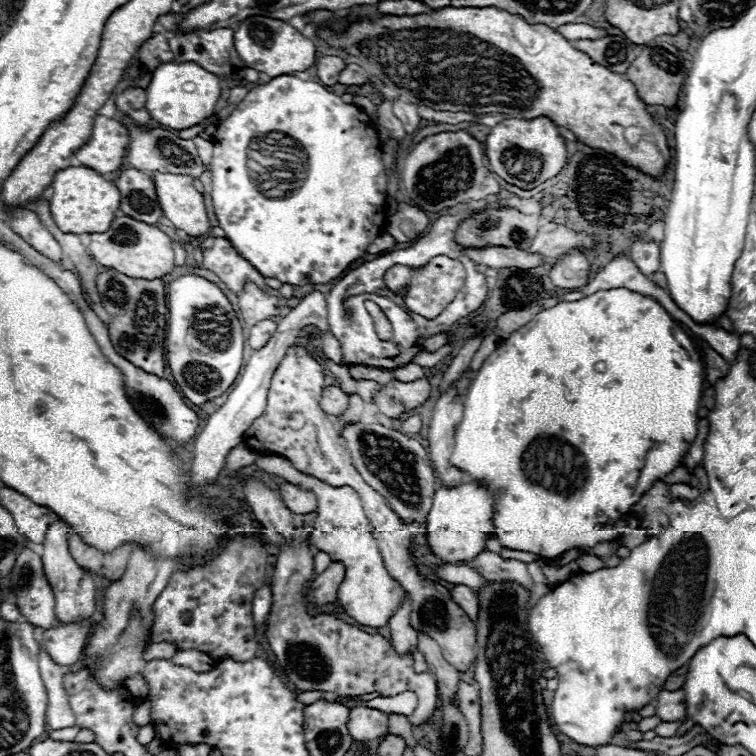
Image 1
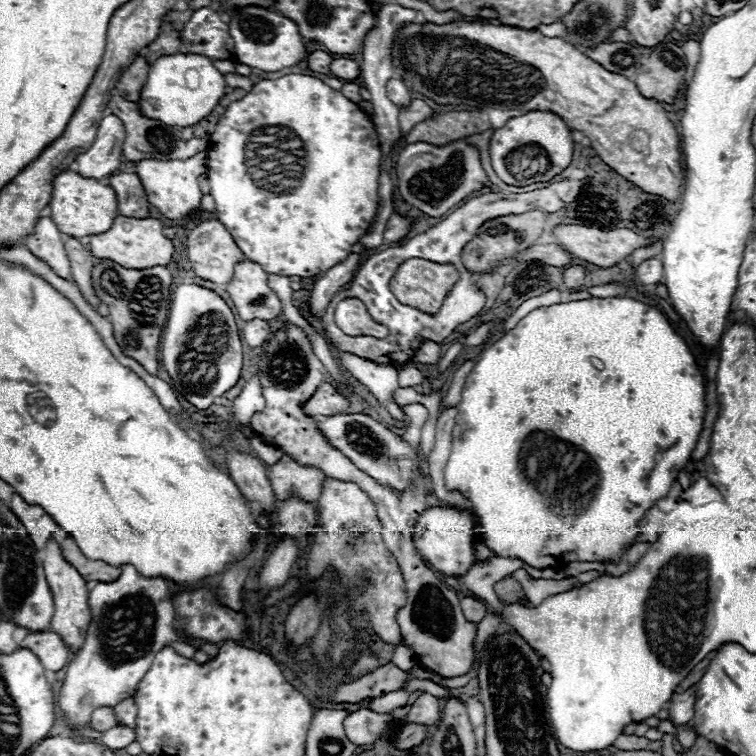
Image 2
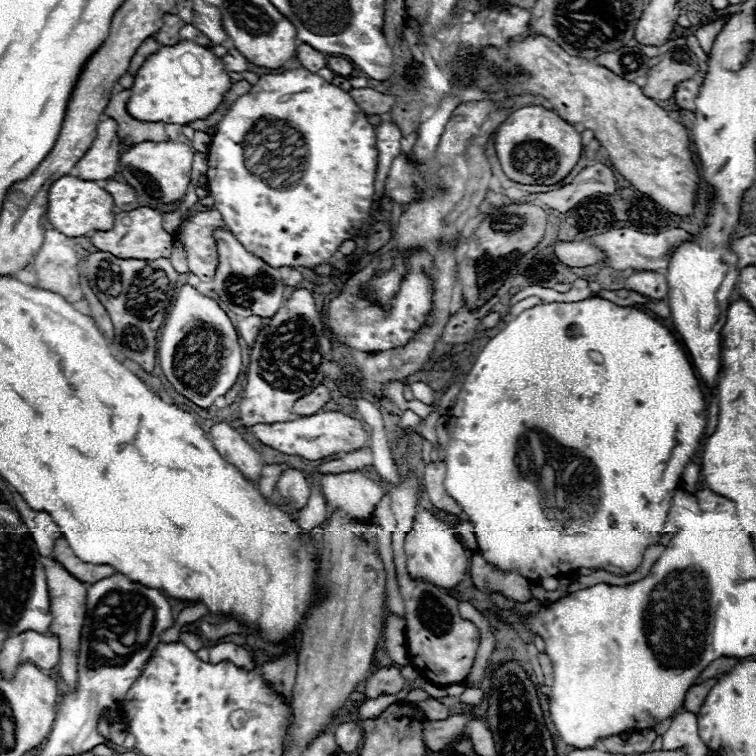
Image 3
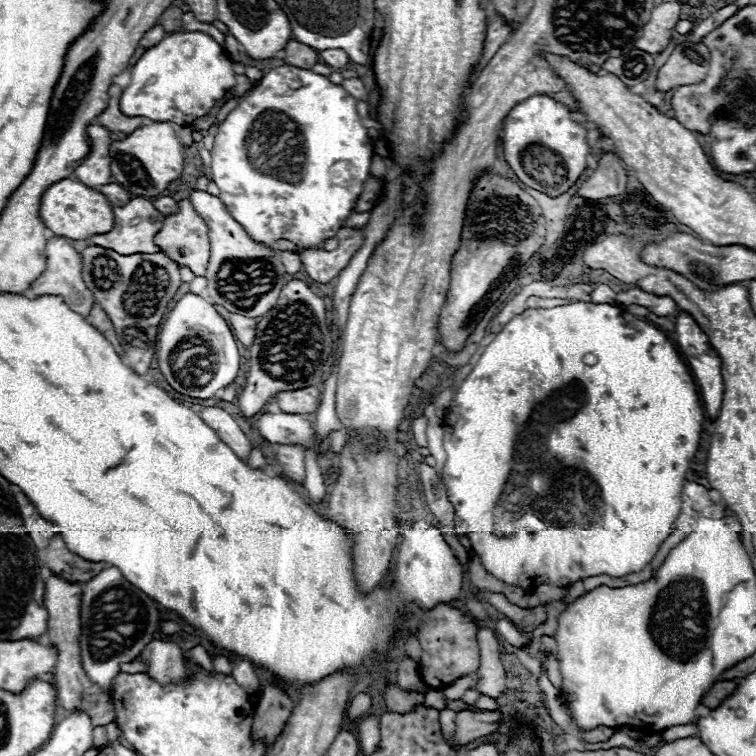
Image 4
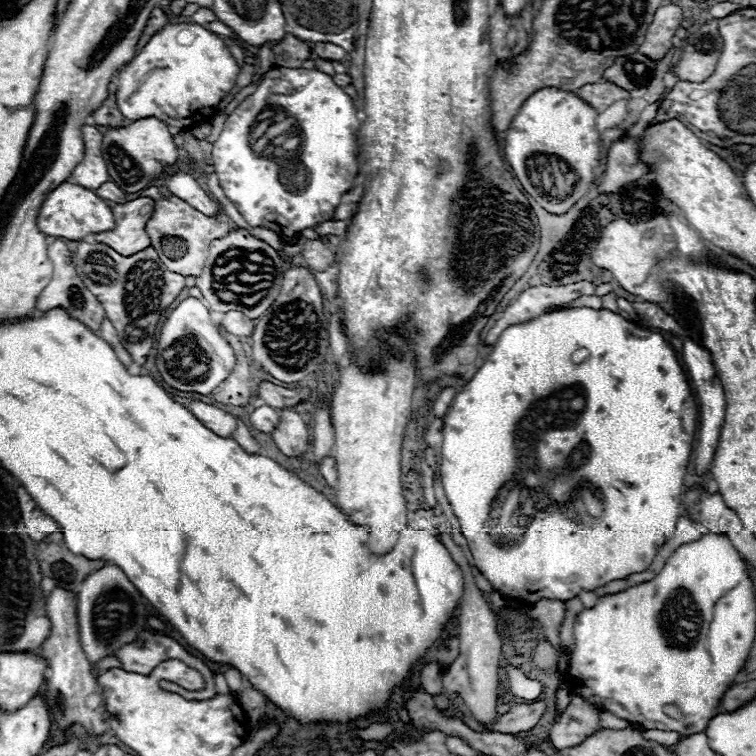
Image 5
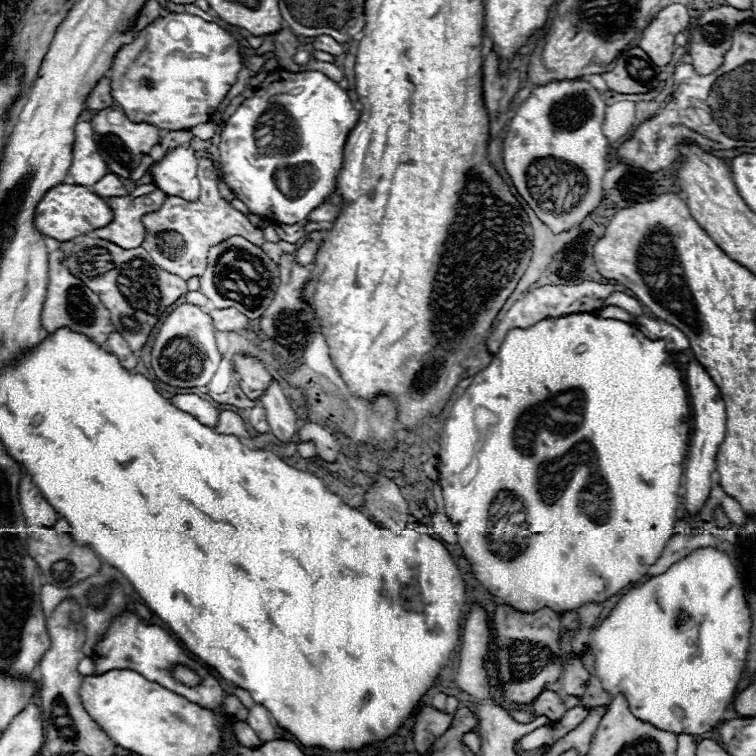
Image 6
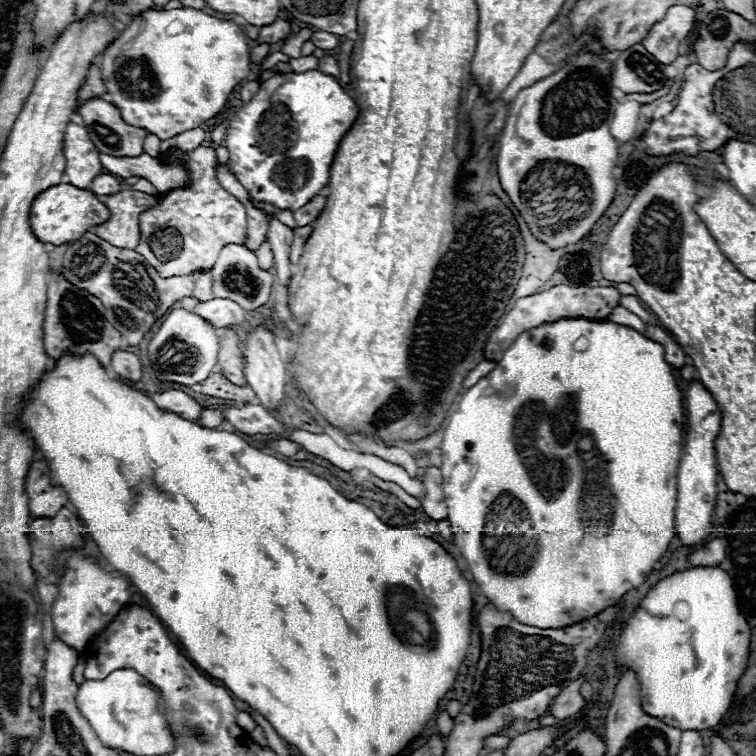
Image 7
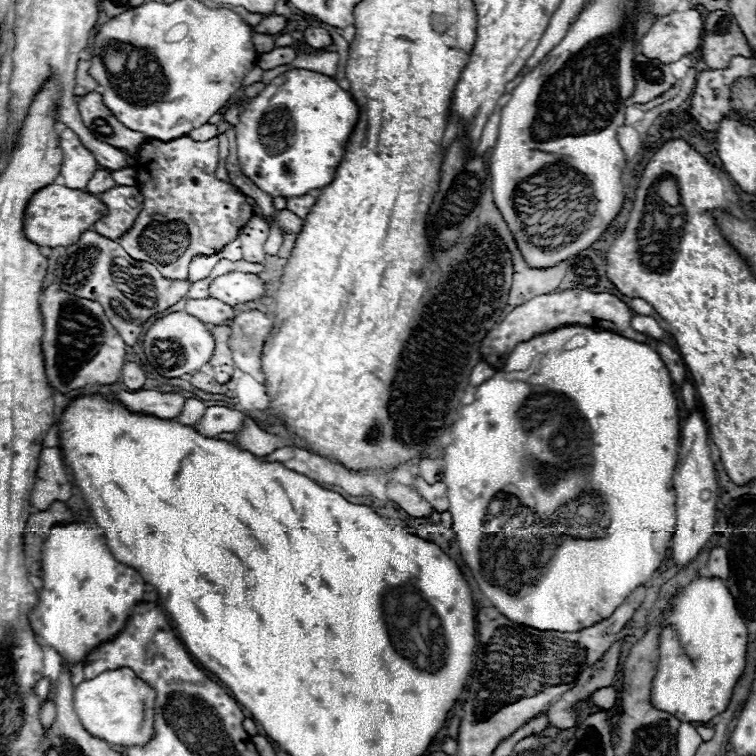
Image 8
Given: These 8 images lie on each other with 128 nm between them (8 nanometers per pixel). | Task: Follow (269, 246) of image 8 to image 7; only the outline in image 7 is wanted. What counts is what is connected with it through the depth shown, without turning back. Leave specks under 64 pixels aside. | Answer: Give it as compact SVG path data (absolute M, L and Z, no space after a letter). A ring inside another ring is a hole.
M256 204L254 206L266 210L268 214L272 214L272 222L270 222L270 230L268 230L268 242L270 242L270 248L274 252L274 268L276 268L276 278L278 278L278 284L282 284L284 288L288 286L290 282L290 276L292 276L292 270L290 270L290 244L292 244L292 230L284 224L280 224L276 220L278 216L278 208L270 206L270 204Z

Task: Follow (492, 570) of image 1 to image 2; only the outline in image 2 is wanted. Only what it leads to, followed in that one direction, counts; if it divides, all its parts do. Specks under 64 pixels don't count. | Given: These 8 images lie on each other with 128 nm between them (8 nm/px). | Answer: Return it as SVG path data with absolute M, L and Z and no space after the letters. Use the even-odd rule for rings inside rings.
M518 568L518 570L514 570L508 576L522 584L528 600L534 606L538 606L548 596L554 596L554 594L560 594L560 592L566 592L570 588L578 588L580 586L580 582L576 578L564 578L564 580L542 580L540 578L540 580L536 580L524 568Z

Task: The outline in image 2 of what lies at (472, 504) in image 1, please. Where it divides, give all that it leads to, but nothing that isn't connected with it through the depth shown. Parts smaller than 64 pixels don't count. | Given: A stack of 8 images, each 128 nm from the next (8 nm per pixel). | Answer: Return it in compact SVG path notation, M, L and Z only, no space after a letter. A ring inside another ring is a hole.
M432 506L422 512L418 524L414 528L414 546L422 554L426 562L430 562L436 570L446 576L462 576L470 564L476 560L474 556L474 524L476 516L470 510L460 510L454 506Z

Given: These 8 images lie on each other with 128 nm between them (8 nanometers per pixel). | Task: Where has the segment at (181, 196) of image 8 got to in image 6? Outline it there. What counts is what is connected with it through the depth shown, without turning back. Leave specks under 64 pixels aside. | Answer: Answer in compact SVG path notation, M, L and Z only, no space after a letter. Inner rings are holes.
M198 158L198 180L200 180L200 198L196 202L186 202L178 196L168 196L160 206L160 210L156 210L154 214L146 214L142 218L146 228L146 240L142 248L150 252L152 260L160 268L166 268L166 272L174 272L184 280L200 276L206 270L208 264L206 254L210 246L228 240L230 236L242 236L258 246L264 244L264 234L256 230L244 214L234 210L232 204L220 196L212 160Z

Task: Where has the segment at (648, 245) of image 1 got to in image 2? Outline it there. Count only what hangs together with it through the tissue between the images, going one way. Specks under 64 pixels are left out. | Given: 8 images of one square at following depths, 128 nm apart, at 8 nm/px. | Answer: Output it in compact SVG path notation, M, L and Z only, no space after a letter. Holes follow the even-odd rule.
M650 258L650 260L644 260L638 268L636 268L636 274L640 278L642 284L658 284L662 282L662 260L660 258Z

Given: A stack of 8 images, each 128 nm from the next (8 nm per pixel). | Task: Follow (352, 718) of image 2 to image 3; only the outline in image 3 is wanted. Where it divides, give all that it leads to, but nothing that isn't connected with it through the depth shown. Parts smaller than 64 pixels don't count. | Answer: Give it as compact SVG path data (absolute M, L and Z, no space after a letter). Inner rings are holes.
M350 720L350 722L344 722L336 728L336 740L338 740L338 746L344 750L344 752L354 752L362 740L364 740L364 730L362 730L362 720Z

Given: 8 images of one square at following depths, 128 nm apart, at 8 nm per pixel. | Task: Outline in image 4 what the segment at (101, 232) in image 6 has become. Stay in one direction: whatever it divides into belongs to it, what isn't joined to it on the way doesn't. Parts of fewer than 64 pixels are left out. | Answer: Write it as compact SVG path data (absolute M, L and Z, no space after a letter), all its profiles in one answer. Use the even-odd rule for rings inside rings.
M134 198L130 200L124 208L114 208L114 228L106 234L94 234L90 238L92 244L102 246L102 248L110 248L122 256L130 256L130 254L156 254L162 252L156 244L154 244L154 236L160 232L164 224L164 216L154 208L154 204L146 198Z

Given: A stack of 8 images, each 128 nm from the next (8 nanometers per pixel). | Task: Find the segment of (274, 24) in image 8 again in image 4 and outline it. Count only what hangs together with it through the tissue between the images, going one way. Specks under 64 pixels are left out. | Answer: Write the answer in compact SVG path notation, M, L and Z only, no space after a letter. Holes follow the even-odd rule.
M290 40L286 44L284 56L286 56L288 64L298 66L298 68L306 68L306 70L312 70L312 66L320 62L320 56L318 56L318 52L314 48L310 48L306 44L300 44L296 40Z

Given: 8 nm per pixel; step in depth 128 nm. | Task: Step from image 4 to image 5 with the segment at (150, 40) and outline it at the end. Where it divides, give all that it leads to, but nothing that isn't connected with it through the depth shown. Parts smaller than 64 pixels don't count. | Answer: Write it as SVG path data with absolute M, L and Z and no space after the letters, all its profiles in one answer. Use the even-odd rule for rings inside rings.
M154 8L154 12L150 14L150 20L148 20L148 24L146 24L146 30L144 30L142 38L140 38L138 48L142 48L156 32L160 32L160 30L164 28L164 24L168 24L168 16L166 16L160 8Z

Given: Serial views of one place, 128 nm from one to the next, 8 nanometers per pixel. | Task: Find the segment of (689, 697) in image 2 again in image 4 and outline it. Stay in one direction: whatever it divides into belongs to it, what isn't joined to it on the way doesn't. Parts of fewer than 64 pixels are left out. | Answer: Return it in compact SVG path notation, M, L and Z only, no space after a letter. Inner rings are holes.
M722 680L722 682L716 682L700 700L700 704L708 706L708 708L716 708L730 692L734 692L736 688L736 682L734 680Z

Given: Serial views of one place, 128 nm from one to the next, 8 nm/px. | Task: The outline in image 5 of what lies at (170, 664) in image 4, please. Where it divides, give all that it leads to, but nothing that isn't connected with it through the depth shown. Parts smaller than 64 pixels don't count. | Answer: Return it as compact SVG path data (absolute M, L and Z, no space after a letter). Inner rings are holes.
M142 632L140 638L146 640L146 646L144 646L144 648L138 648L136 644L128 644L126 648L120 648L120 650L116 652L116 656L118 656L118 658L122 660L122 664L124 664L124 670L128 670L128 672L138 672L138 674L148 676L148 674L150 674L160 662L164 662L164 660L182 660L184 664L188 664L190 668L198 670L198 672L204 676L204 680L206 680L206 688L204 688L204 690L186 690L186 688L182 688L182 686L174 684L174 682L160 682L160 688L162 688L162 690L176 692L176 694L180 694L180 696L184 696L184 698L188 698L188 700L208 700L208 698L212 698L212 696L216 694L216 690L214 690L214 678L212 678L210 668L208 668L200 658L188 654L188 652L186 652L176 640L172 640L172 638L168 638L168 636L152 634L152 632Z

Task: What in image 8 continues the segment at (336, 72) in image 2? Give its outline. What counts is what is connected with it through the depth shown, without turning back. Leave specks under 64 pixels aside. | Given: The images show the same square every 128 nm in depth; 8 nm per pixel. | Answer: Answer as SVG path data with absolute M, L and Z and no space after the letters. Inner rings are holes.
M310 26L304 30L304 40L312 48L326 48L326 46L332 44L332 36L326 30L322 30L322 28L310 28Z

